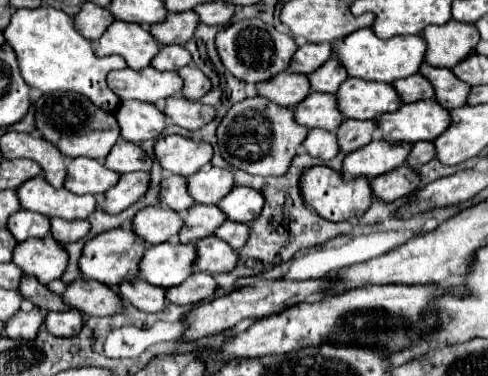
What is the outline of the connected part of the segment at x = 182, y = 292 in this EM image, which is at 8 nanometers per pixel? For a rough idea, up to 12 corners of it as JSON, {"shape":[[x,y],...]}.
{"shape":[[194,272],[168,290],[172,304],[198,304],[218,284],[208,272]]}

